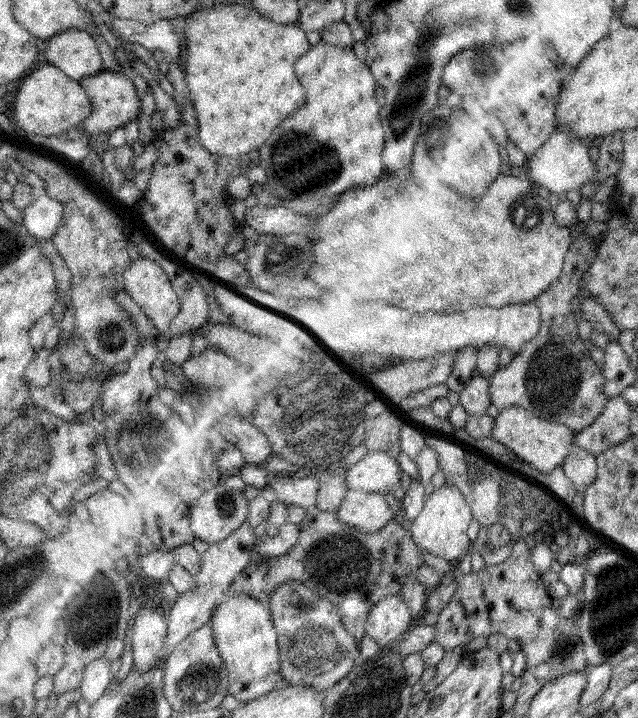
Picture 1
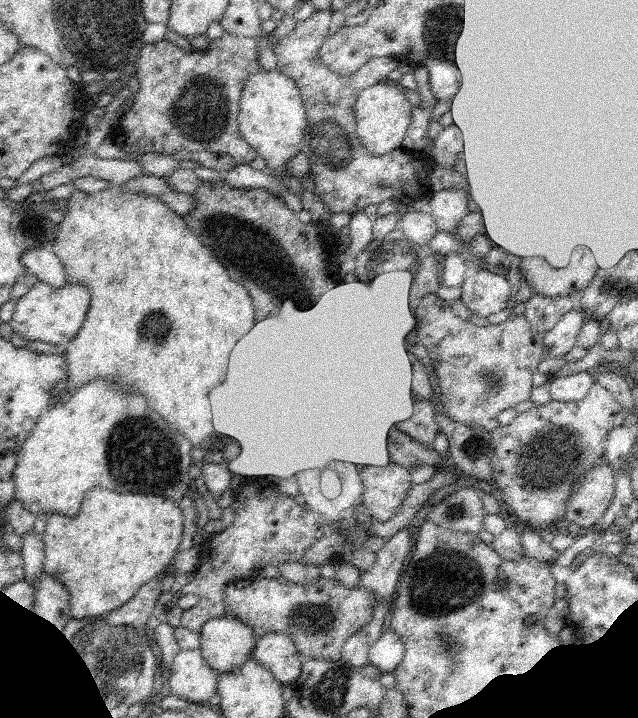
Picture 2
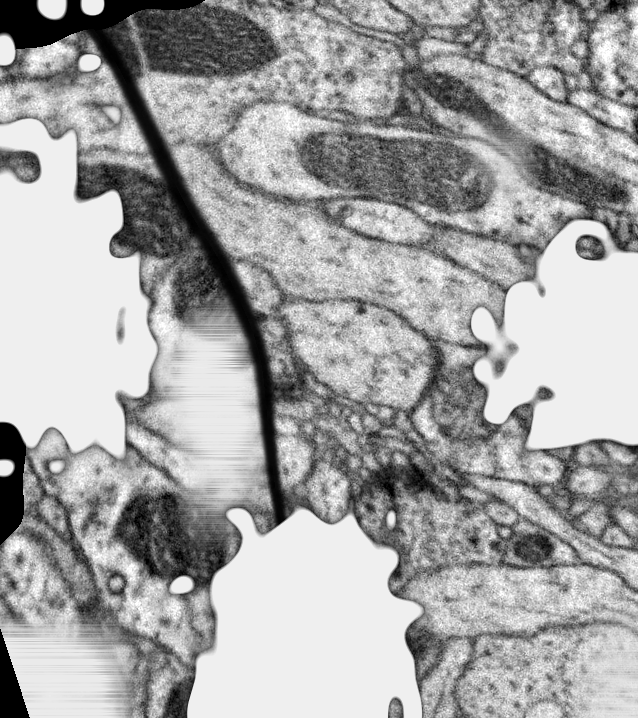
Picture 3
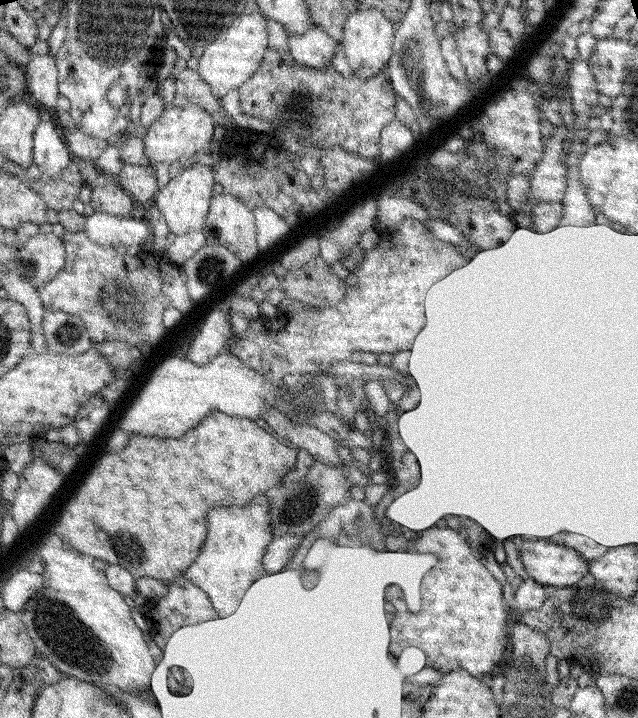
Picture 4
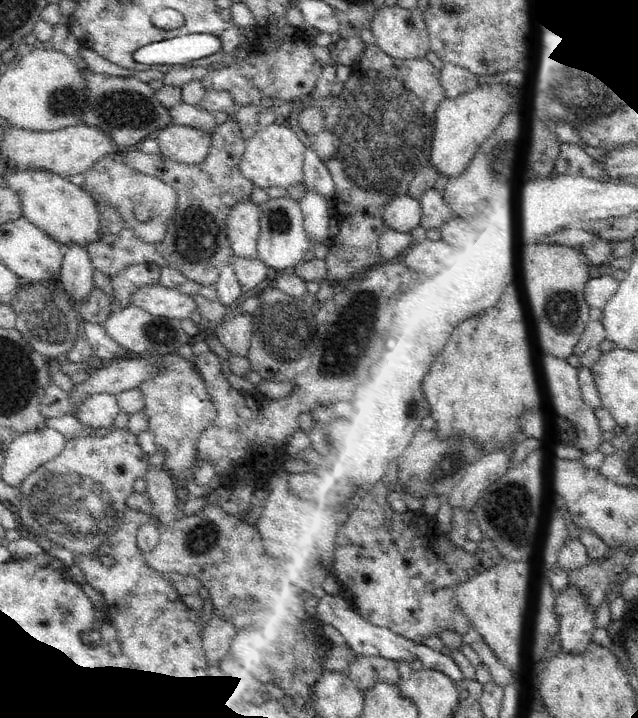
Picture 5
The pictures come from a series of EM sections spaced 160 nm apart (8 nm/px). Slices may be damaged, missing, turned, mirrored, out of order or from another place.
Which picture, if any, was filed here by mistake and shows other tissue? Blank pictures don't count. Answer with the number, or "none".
3

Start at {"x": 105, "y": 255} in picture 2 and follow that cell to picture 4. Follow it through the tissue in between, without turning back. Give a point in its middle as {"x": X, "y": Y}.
{"x": 142, "y": 513}

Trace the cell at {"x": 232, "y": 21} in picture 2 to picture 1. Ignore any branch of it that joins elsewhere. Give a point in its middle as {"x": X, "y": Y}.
{"x": 580, "y": 466}

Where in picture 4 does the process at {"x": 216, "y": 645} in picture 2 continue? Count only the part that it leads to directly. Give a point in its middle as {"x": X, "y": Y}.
{"x": 554, "y": 566}

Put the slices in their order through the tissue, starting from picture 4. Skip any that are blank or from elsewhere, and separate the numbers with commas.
4, 5, 1, 2

